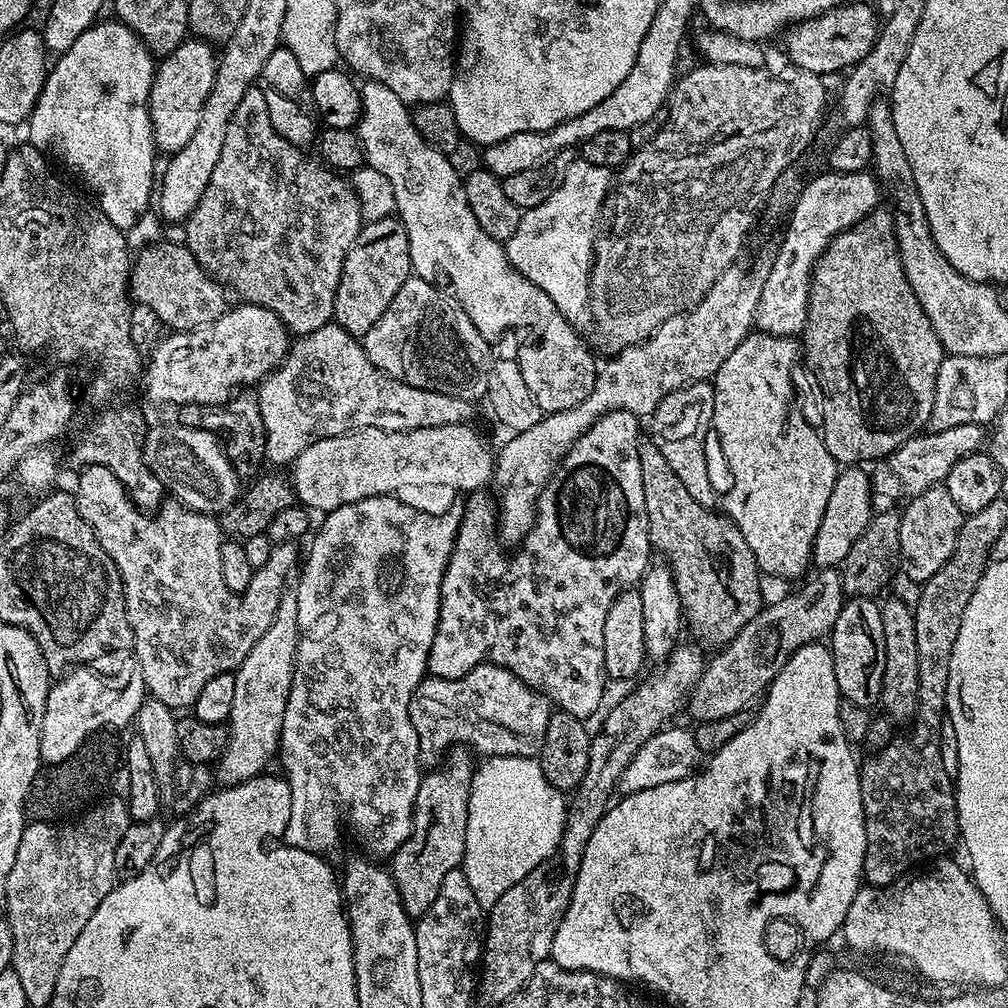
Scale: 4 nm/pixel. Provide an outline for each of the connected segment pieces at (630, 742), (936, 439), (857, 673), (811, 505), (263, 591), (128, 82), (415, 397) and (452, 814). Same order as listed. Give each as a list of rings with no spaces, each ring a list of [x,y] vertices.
[[[677,643],[676,649],[657,667],[660,669],[653,676],[645,675],[635,685],[637,688],[633,692],[626,693],[608,713],[603,713],[604,721],[592,736],[586,774],[570,796],[560,847],[549,860],[534,866],[534,870],[530,870],[522,882],[514,882],[514,886],[510,886],[510,890],[506,890],[506,894],[502,894],[502,898],[498,898],[498,902],[487,909],[482,963],[479,965],[479,1003],[481,1000],[484,1004],[498,1006],[506,1002],[506,998],[522,990],[536,967],[551,957],[554,934],[570,906],[586,842],[590,842],[594,826],[598,826],[608,811],[613,799],[612,791],[617,791],[622,774],[626,766],[630,766],[634,754],[638,754],[638,750],[642,750],[642,746],[646,746],[646,742],[654,738],[656,732],[661,732],[665,726],[673,723],[672,715],[679,708],[681,711],[693,686],[704,673],[705,663],[706,656],[694,645]]]
[[[959,424],[950,426],[950,430],[928,430],[917,434],[893,450],[890,455],[875,461],[873,468],[876,469],[871,469],[870,472],[872,491],[877,497],[885,496],[888,500],[912,500],[928,488],[944,484],[950,470],[954,470],[954,462],[958,462],[963,456],[969,456],[971,452],[981,451],[985,444],[985,429],[978,424]]]
[[[867,596],[845,599],[842,614],[838,614],[838,622],[834,622],[830,633],[830,647],[834,678],[838,678],[841,697],[863,708],[875,709],[882,694],[882,666],[886,666],[886,642],[882,642],[880,604]]]
[[[753,330],[748,333],[745,340],[738,342],[734,354],[730,354],[730,358],[726,358],[726,362],[722,362],[722,366],[716,371],[716,375],[711,381],[714,390],[714,414],[712,415],[714,440],[720,443],[720,452],[724,455],[725,462],[728,463],[729,474],[732,475],[732,485],[729,486],[728,493],[722,496],[722,504],[724,500],[723,515],[727,516],[736,525],[736,529],[740,531],[742,538],[746,538],[746,546],[750,546],[761,573],[765,577],[781,576],[784,580],[792,580],[795,576],[800,575],[800,577],[803,577],[809,571],[812,564],[814,538],[818,534],[818,526],[822,526],[822,514],[826,514],[826,502],[830,502],[830,490],[834,490],[834,482],[838,475],[837,462],[830,454],[830,450],[826,450],[823,435],[817,429],[815,432],[808,425],[807,418],[800,413],[800,408],[796,405],[796,392],[792,389],[792,363],[795,360],[798,360],[798,344],[793,337],[775,336],[774,334]]]
[[[89,464],[81,467],[79,472],[74,487],[78,514],[90,525],[94,538],[98,538],[114,566],[118,566],[126,614],[132,627],[132,648],[142,670],[144,687],[151,699],[162,702],[167,708],[191,709],[198,694],[202,694],[202,686],[223,672],[235,673],[256,639],[268,629],[270,622],[274,622],[274,614],[278,614],[278,606],[286,591],[284,583],[298,568],[297,545],[275,545],[269,551],[266,564],[253,571],[248,589],[241,593],[232,592],[226,582],[222,582],[220,573],[220,544],[216,540],[218,520],[215,515],[192,512],[171,498],[165,499],[158,511],[149,515],[134,506],[118,478],[114,478],[106,466]]]
[[[97,22],[87,28],[82,38],[70,46],[70,50],[58,56],[53,68],[51,65],[45,75],[36,109],[26,121],[26,140],[38,151],[53,157],[56,155],[86,187],[92,188],[94,203],[104,211],[106,218],[110,218],[114,226],[131,230],[147,210],[148,199],[154,196],[152,171],[156,168],[158,149],[152,133],[148,99],[157,65],[147,46],[127,25],[113,23]]]
[[[329,322],[326,326],[299,337],[289,347],[284,361],[265,380],[260,381],[258,391],[260,393],[255,393],[254,399],[260,408],[264,427],[264,454],[269,465],[291,465],[296,456],[302,454],[302,450],[306,450],[306,446],[331,436],[344,436],[348,432],[356,432],[359,428],[409,432],[415,428],[466,424],[473,419],[473,401],[434,390],[415,388],[406,382],[390,378],[372,365],[364,352],[363,343],[335,322]]]
[[[464,746],[453,747],[443,763],[421,775],[412,807],[412,829],[406,842],[402,842],[399,850],[390,857],[390,871],[398,886],[402,906],[413,918],[424,916],[426,910],[434,906],[434,898],[438,898],[446,874],[464,863],[468,795],[472,792],[474,771],[472,756],[467,750]]]

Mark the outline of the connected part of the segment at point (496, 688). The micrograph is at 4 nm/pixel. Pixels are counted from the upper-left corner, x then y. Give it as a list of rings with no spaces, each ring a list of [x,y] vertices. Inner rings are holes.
[[[479,664],[470,674],[457,680],[426,678],[416,687],[415,699],[418,710],[413,711],[412,721],[414,730],[418,730],[420,763],[424,766],[441,763],[453,743],[452,736],[456,742],[480,744],[484,754],[521,752],[525,756],[539,757],[544,751],[546,730],[554,711],[547,696],[533,692],[513,672],[497,664]],[[444,700],[456,700],[452,704],[452,728],[444,717]],[[519,736],[524,736],[521,744]]]

